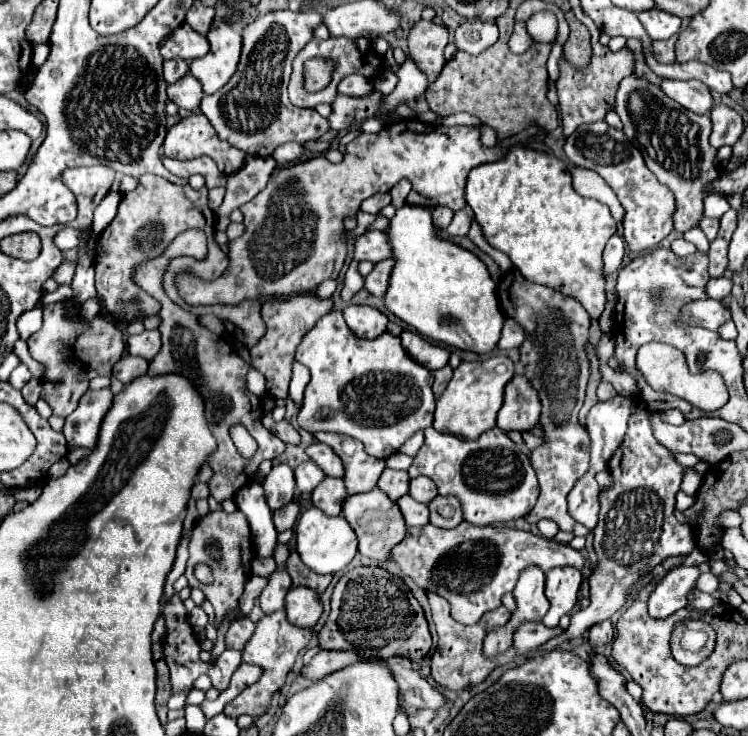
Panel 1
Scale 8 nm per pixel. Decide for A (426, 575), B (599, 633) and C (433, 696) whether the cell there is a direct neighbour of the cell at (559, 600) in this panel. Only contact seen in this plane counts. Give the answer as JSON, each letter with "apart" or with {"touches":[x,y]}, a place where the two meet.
{"A":{"touches":[565,566]},"B":"apart","C":"apart"}

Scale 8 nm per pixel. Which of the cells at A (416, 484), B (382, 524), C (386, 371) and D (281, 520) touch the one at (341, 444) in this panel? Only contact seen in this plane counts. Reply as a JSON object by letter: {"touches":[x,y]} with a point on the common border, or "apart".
{"A":"apart","B":{"touches":[362,492]},"C":{"touches":[356,440]},"D":"apart"}

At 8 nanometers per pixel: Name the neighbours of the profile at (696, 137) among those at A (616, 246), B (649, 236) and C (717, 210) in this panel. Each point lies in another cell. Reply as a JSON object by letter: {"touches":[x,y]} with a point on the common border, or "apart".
{"A":"apart","B":{"touches":[653,175]},"C":{"touches":[703,211]}}

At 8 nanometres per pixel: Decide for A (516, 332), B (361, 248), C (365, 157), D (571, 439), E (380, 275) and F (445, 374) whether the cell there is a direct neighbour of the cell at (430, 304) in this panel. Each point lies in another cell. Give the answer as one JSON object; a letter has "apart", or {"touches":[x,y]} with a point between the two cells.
{"A":{"touches":[500,334]},"B":{"touches":[389,244]},"C":{"touches":[418,205]},"D":{"touches":[499,302]},"E":{"touches":[389,277]},"F":"apart"}

